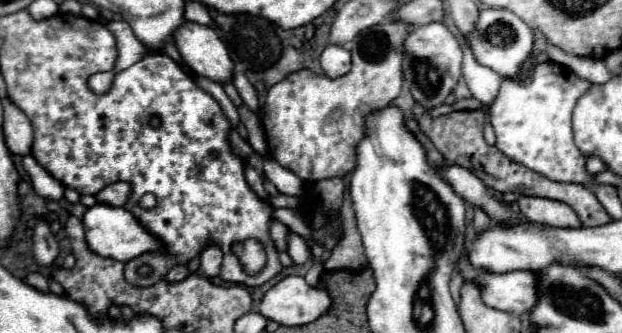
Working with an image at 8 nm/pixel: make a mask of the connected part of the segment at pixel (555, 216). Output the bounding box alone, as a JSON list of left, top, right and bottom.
[519,197,581,227]

